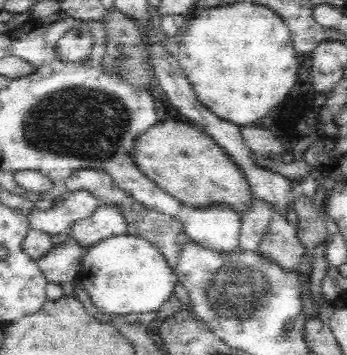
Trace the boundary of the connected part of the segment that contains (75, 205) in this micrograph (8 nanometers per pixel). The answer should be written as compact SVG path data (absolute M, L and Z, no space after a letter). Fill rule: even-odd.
M76 190L69 196L63 196L46 210L33 208L27 214L29 227L46 234L56 235L67 232L78 220L90 216L98 205L99 200L86 190Z

